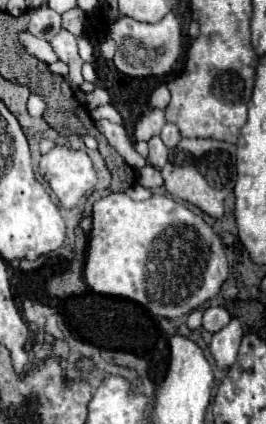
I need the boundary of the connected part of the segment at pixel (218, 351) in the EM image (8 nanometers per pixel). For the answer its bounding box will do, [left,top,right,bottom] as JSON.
[210,318,244,370]

